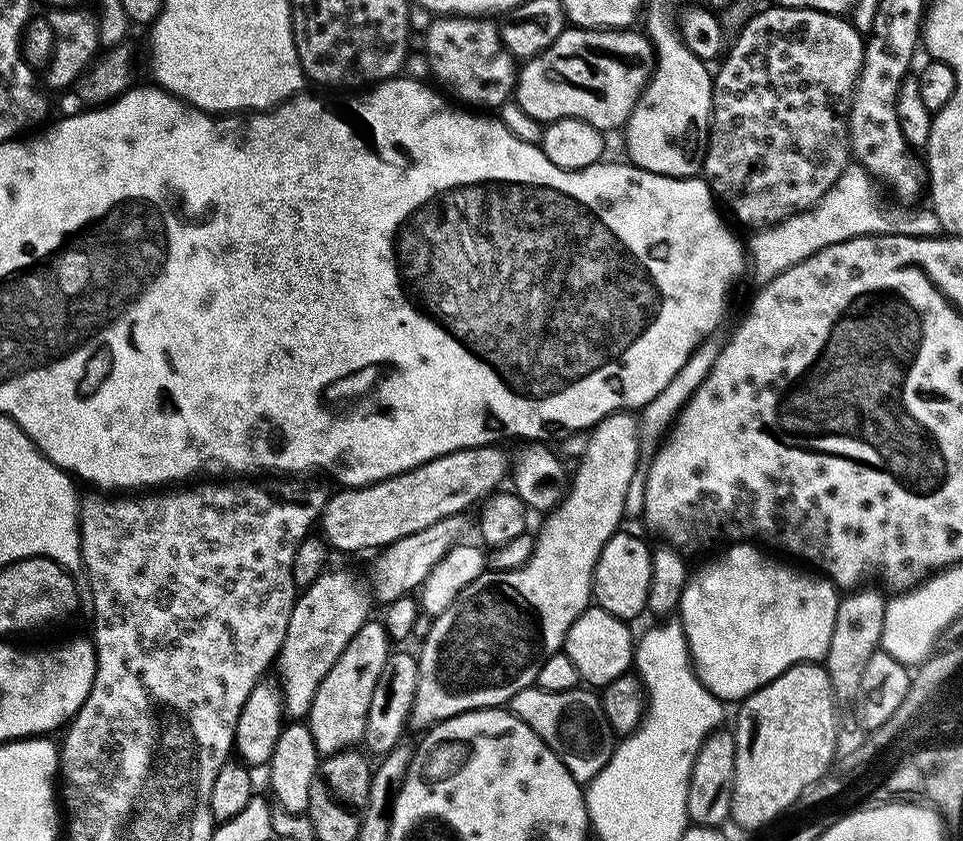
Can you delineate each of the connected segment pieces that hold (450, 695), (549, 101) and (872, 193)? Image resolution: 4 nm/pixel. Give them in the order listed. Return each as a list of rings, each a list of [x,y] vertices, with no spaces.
[[[625,410],[623,412],[617,412],[614,416],[607,416],[603,422],[597,426],[597,428],[593,428],[590,435],[587,437],[588,445],[584,448],[584,457],[580,460],[580,465],[577,466],[576,472],[574,468],[574,475],[570,480],[570,487],[565,495],[565,498],[562,503],[560,503],[560,507],[556,508],[554,511],[547,513],[546,519],[548,520],[544,524],[544,529],[541,530],[540,536],[537,535],[535,537],[536,541],[536,549],[532,551],[532,556],[528,559],[527,564],[522,568],[515,568],[514,570],[510,570],[509,572],[498,572],[495,570],[486,570],[478,579],[476,579],[470,586],[466,586],[466,590],[462,590],[462,594],[460,597],[456,599],[454,602],[454,606],[450,606],[450,610],[446,610],[446,614],[442,614],[441,616],[435,617],[431,621],[432,629],[429,630],[428,633],[424,636],[424,645],[421,646],[420,652],[418,651],[418,659],[420,661],[420,673],[418,674],[418,694],[414,698],[414,710],[412,711],[412,719],[410,721],[411,727],[415,728],[424,728],[423,730],[431,730],[436,727],[437,724],[443,724],[446,720],[452,720],[455,716],[465,716],[468,712],[483,712],[485,710],[500,710],[505,706],[511,705],[511,702],[514,697],[518,694],[522,694],[522,690],[526,690],[527,688],[533,687],[536,684],[536,679],[538,678],[538,674],[542,674],[542,666],[546,666],[546,662],[548,659],[554,655],[557,655],[567,645],[568,642],[568,631],[572,629],[574,626],[574,622],[578,622],[578,618],[583,612],[587,612],[590,605],[593,603],[592,598],[592,583],[594,582],[594,574],[596,573],[596,567],[598,566],[598,562],[600,561],[600,555],[602,554],[602,550],[606,550],[606,542],[610,542],[610,538],[614,538],[616,533],[621,531],[622,525],[620,524],[624,520],[624,511],[628,508],[628,495],[632,492],[632,483],[636,480],[636,471],[640,468],[640,440],[642,441],[642,424],[639,419],[636,420],[631,411]]]
[[[569,27],[558,38],[558,42],[554,42],[554,46],[550,46],[550,50],[543,52],[541,56],[536,56],[532,60],[527,61],[519,69],[518,79],[516,81],[515,103],[520,103],[520,108],[532,120],[537,120],[540,126],[556,124],[560,120],[581,120],[590,126],[594,126],[605,134],[611,134],[615,128],[623,129],[627,125],[628,120],[634,114],[634,110],[638,106],[638,102],[644,97],[644,91],[648,88],[648,83],[652,81],[652,73],[656,70],[656,50],[652,47],[651,40],[643,31],[625,30],[622,32],[595,32],[594,30],[586,30],[585,28]]]
[[[855,162],[849,164],[846,174],[818,206],[776,225],[775,228],[755,233],[756,241],[750,244],[750,260],[754,265],[754,272],[756,268],[761,281],[767,282],[806,262],[806,258],[814,258],[814,254],[830,246],[838,246],[842,242],[850,242],[863,236],[881,235],[879,191],[881,189],[864,167]]]

